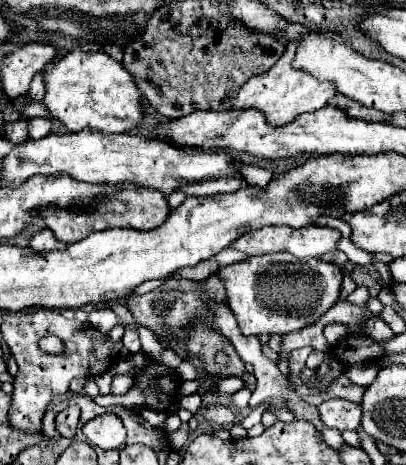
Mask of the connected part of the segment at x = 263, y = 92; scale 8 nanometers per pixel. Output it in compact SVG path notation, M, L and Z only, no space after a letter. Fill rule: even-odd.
M294 40L292 44L288 44L284 56L264 74L256 74L252 76L244 88L240 88L238 92L238 108L260 108L260 112L264 112L264 116L268 116L270 124L288 124L292 122L296 116L304 114L304 112L314 112L318 108L322 108L324 104L328 104L330 98L334 98L336 94L336 84L334 82L320 82L318 78L314 78L312 74L304 72L304 70L296 70L292 68L292 60L296 54L298 42Z

